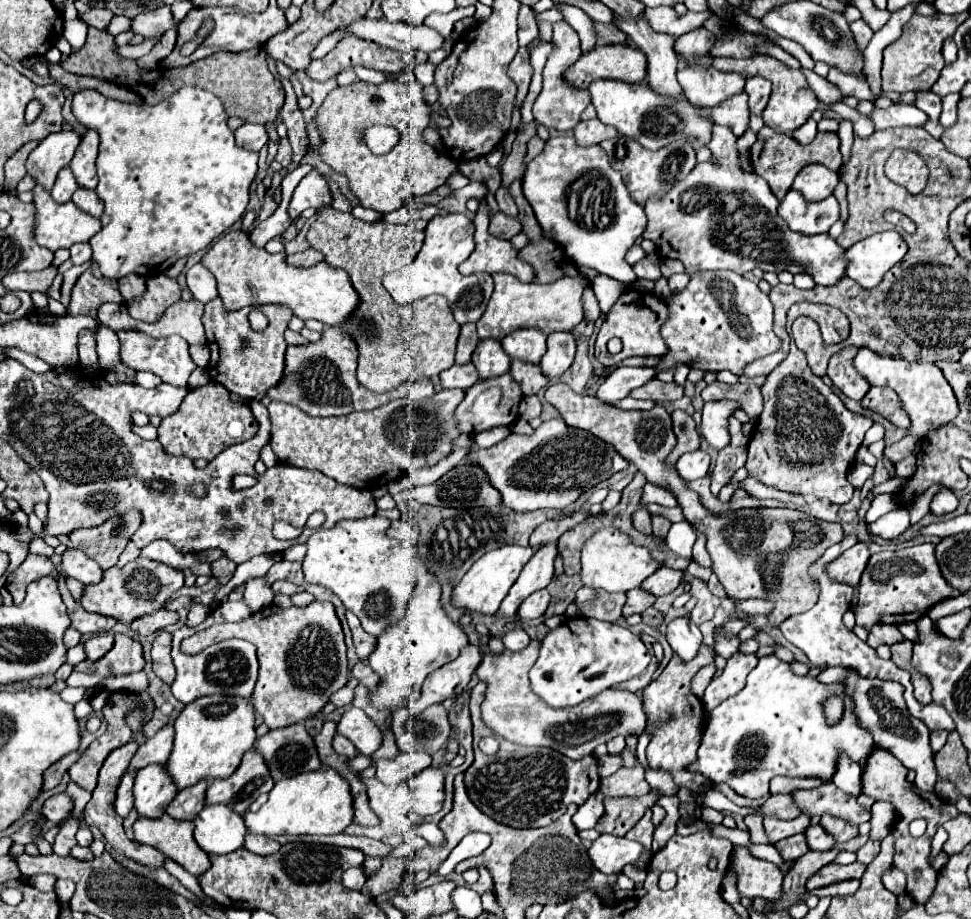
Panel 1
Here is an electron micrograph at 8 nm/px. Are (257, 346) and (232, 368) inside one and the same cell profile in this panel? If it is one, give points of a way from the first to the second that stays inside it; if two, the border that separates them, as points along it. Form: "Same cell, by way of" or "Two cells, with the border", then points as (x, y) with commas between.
Same cell, by way of (253, 355)

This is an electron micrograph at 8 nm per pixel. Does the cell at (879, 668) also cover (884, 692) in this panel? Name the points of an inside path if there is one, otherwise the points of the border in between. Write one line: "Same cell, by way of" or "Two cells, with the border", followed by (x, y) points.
Two cells, with the border (860, 677), (900, 683), (904, 687), (903, 696), (910, 715), (923, 721), (931, 732)

